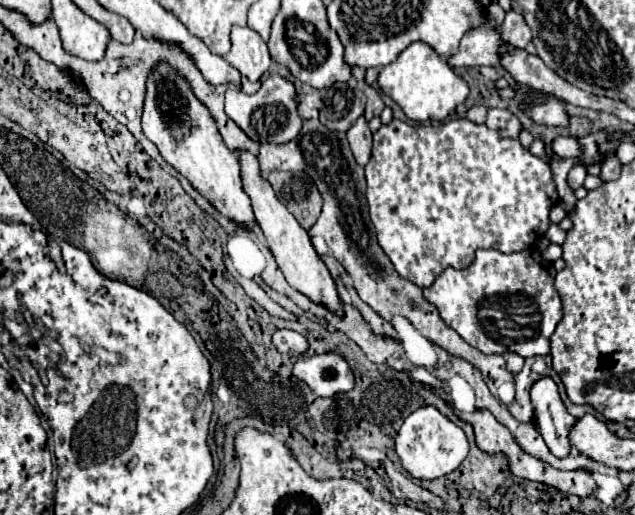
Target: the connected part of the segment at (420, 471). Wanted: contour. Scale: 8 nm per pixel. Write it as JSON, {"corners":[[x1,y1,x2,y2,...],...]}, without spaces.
{"corners":[[424,406,418,412,412,412,402,428,398,430,395,451,400,457,403,468,420,480,432,480,454,471,468,454,468,438,460,426,444,418,434,406]]}

